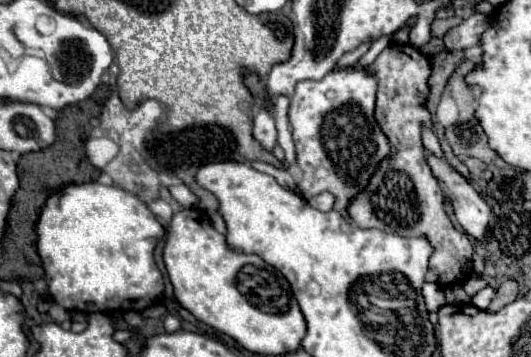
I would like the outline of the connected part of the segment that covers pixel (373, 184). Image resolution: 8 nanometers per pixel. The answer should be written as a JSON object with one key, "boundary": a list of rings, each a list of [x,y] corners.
{"boundary":[[[390,42],[372,62],[372,70],[378,76],[374,116],[388,136],[392,150],[390,156],[380,162],[378,172],[372,176],[366,190],[350,204],[348,214],[352,222],[364,230],[376,228],[398,236],[424,236],[434,248],[426,280],[438,284],[440,288],[450,288],[448,284],[454,282],[462,284],[468,280],[464,278],[468,274],[466,262],[472,258],[474,250],[468,236],[452,226],[444,210],[444,194],[438,180],[432,176],[420,140],[420,124],[432,126],[430,112],[426,110],[430,60],[412,44]]]}

